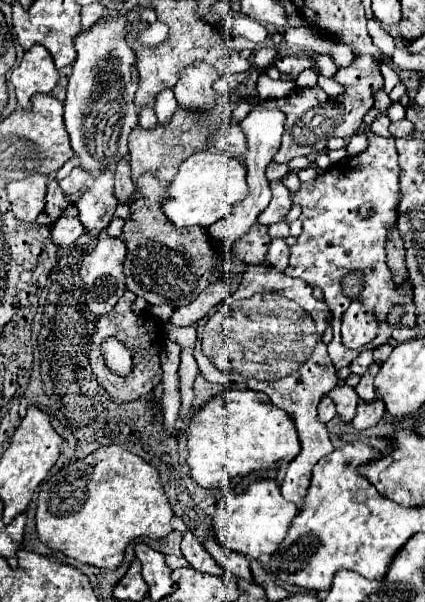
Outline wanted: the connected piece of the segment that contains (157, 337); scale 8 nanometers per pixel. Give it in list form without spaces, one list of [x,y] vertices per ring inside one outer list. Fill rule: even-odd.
[[[130,290],[124,292],[124,296],[118,300],[118,304],[112,308],[110,314],[102,316],[94,328],[94,334],[92,334],[92,340],[90,340],[90,348],[86,352],[88,360],[90,360],[90,366],[92,366],[92,372],[96,374],[96,382],[108,392],[108,396],[118,402],[118,404],[126,404],[126,402],[132,402],[144,394],[148,394],[160,380],[162,380],[162,368],[160,368],[160,352],[164,350],[164,332],[162,332],[162,324],[148,316],[148,314],[134,314],[130,310],[132,302],[134,302],[136,294],[132,294]],[[108,336],[114,336],[118,338],[126,348],[130,348],[132,352],[132,358],[134,358],[134,370],[130,376],[122,378],[122,376],[116,376],[112,374],[106,366],[104,366],[104,360],[102,360],[102,354],[100,354],[100,344],[104,342],[104,338]]]

